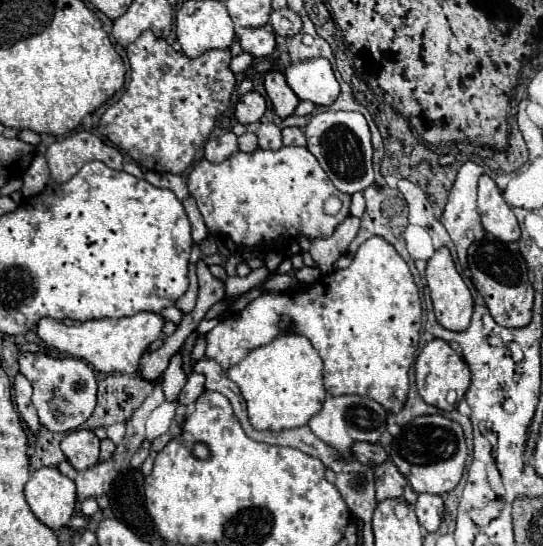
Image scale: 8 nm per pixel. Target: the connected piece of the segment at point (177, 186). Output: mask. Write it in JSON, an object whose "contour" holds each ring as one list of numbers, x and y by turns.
{"contour":[[147,172,145,180,157,188,167,188,171,190,179,200,189,196,187,190,187,182,183,176,175,176,175,174,161,174,161,172]]}

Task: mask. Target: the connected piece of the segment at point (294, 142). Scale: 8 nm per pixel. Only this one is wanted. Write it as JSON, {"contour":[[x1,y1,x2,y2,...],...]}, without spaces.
{"contour":[[283,128,283,144,285,146,305,146,305,136,301,128]]}

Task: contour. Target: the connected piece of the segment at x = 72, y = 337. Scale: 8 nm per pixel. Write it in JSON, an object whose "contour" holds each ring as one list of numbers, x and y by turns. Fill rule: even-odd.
{"contour":[[137,312,125,318,99,318,99,320,87,320,71,326,53,318,41,318,37,324,37,336,45,344,61,350,61,353,81,358,83,362,87,362,99,372,133,374,147,346,157,338,161,338,163,326,165,326,165,318,155,312]]}

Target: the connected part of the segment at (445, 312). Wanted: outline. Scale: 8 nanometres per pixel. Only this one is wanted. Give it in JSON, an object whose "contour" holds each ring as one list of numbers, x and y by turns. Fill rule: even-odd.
{"contour":[[445,246,435,250,435,254,429,258,425,278,427,278,429,294,431,294,431,300,433,300,437,322,447,330,455,330,455,332,465,330,469,326,469,320,471,320,471,314,473,314,473,298,471,298,469,288,465,286,463,278,459,276,459,272,455,268,451,252]]}

